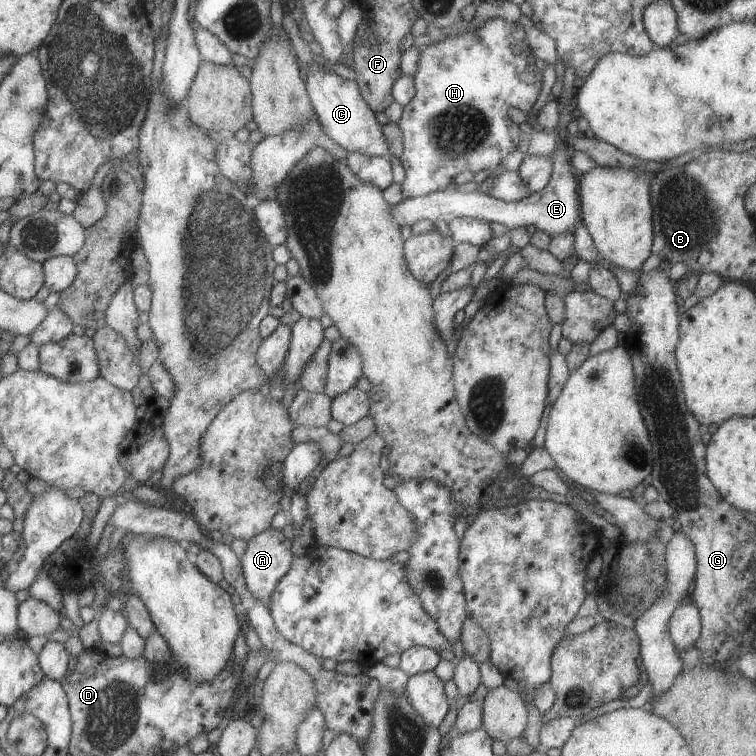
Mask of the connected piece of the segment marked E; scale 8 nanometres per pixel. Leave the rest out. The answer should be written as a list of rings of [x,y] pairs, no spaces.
[[[560,100],[560,120],[555,130],[559,140],[556,151],[550,156],[552,158],[552,173],[545,188],[531,193],[528,197],[517,202],[505,202],[487,193],[480,193],[475,190],[469,193],[462,193],[454,189],[450,184],[442,191],[433,191],[426,195],[416,197],[402,198],[399,202],[392,205],[390,215],[393,222],[400,229],[401,226],[411,226],[415,221],[427,219],[432,223],[437,221],[448,222],[455,217],[471,217],[489,222],[498,222],[510,229],[519,226],[533,226],[540,231],[546,232],[550,237],[563,233],[573,234],[576,221],[580,221],[580,204],[578,201],[578,191],[573,187],[572,167],[570,165],[571,152],[569,146],[564,140],[567,134],[566,126],[570,118],[573,117],[573,101],[570,101],[568,107],[564,107]]]

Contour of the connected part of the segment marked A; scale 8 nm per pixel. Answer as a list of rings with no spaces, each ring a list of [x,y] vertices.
[[[272,527],[262,530],[252,539],[246,541],[246,547],[239,550],[239,559],[241,563],[241,572],[244,576],[244,583],[247,590],[266,607],[269,606],[269,600],[275,585],[279,579],[289,570],[293,556],[291,556],[290,540],[285,538],[280,530]]]

